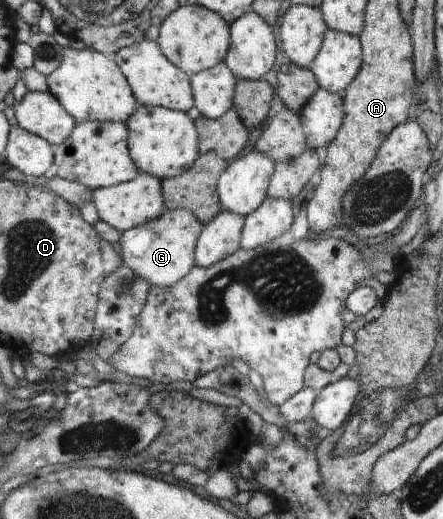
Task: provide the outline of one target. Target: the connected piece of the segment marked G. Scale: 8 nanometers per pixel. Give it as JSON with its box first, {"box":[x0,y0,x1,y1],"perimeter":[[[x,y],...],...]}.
{"box":[121,209,202,287],"perimeter":[[[188,209],[167,210],[158,219],[121,232],[121,257],[136,275],[154,287],[174,287],[195,265],[195,245],[202,231],[196,215]]]}

